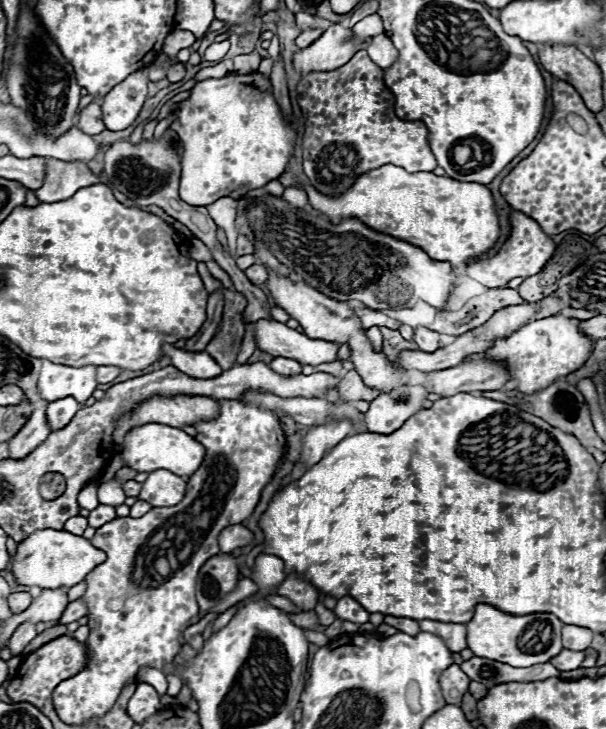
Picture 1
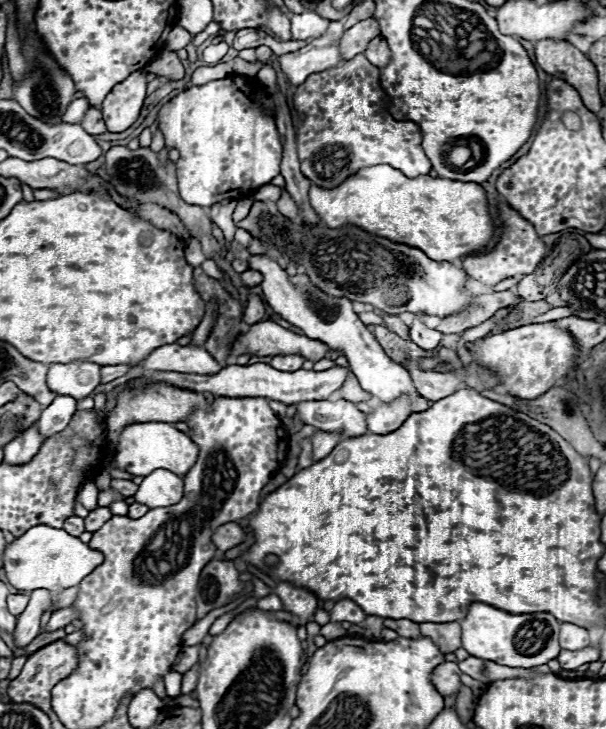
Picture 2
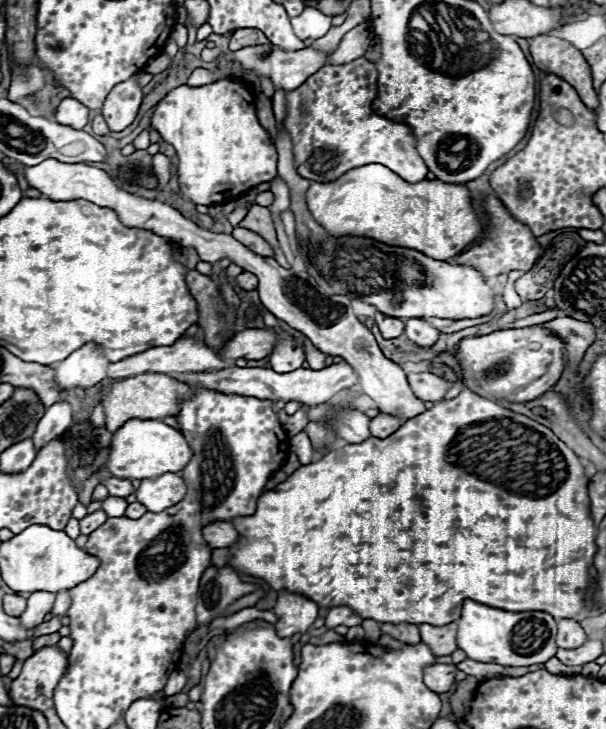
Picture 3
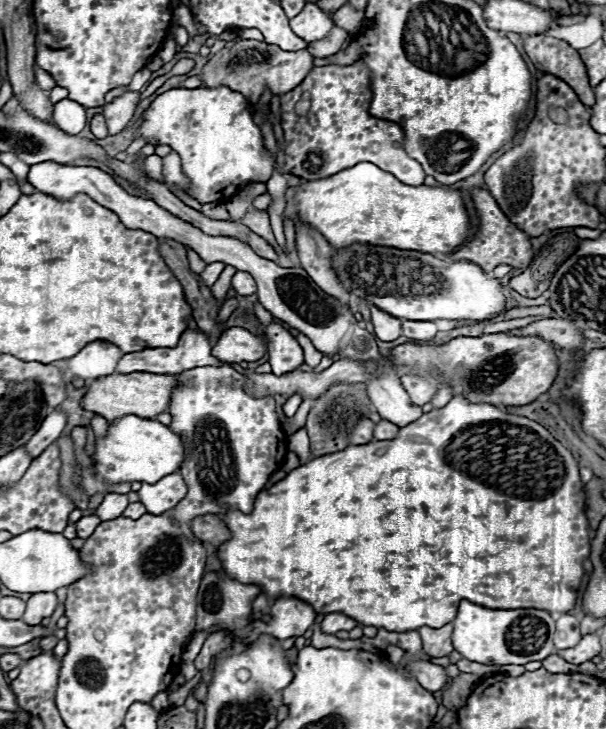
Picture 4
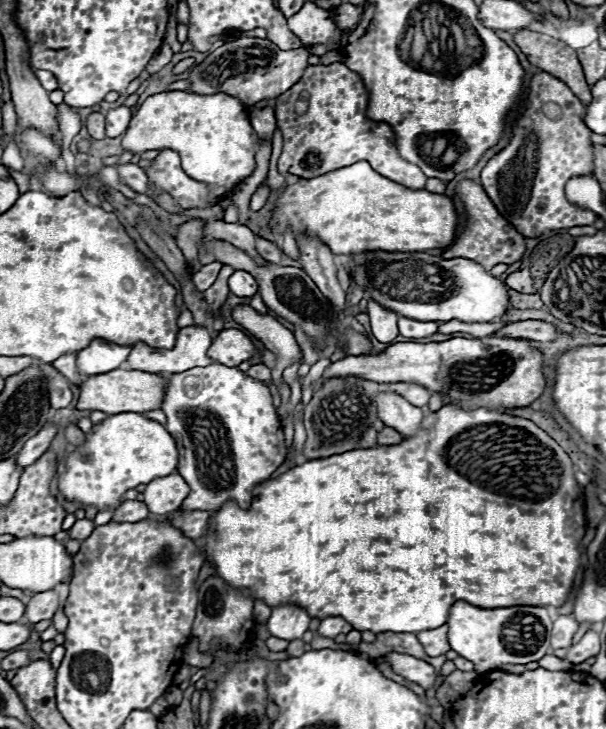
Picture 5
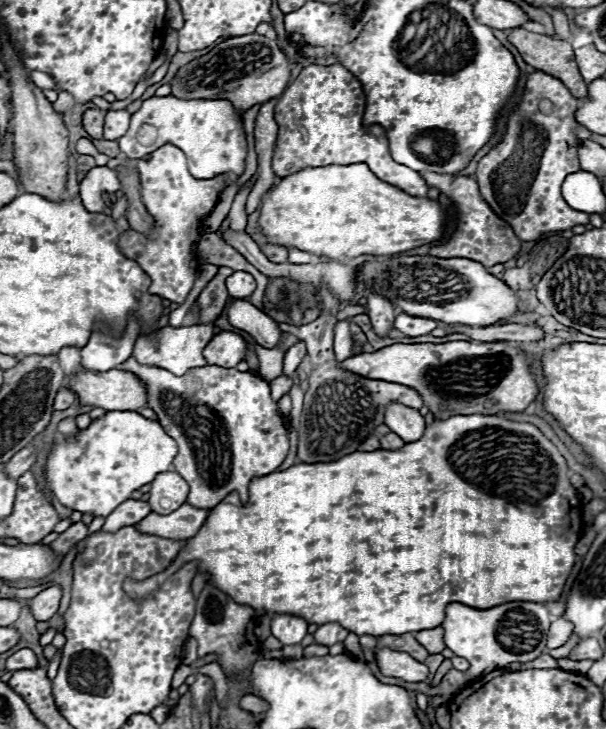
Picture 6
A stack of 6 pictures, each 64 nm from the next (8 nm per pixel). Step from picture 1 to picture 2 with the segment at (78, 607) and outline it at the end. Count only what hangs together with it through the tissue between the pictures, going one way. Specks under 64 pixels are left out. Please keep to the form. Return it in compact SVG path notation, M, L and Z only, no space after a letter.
M74 606L62 608L62 610L58 610L58 612L54 612L54 614L50 616L50 622L48 622L48 626L44 628L44 632L58 630L58 628L64 628L64 626L72 624L76 618L78 618L78 612L76 612L76 608L74 608Z

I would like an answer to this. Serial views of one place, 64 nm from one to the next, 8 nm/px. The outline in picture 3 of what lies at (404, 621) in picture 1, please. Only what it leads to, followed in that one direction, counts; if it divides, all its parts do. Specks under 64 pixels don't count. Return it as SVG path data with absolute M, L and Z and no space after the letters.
M382 624L380 630L384 634L394 636L396 640L400 640L404 644L418 644L420 642L418 626L414 626L414 624Z

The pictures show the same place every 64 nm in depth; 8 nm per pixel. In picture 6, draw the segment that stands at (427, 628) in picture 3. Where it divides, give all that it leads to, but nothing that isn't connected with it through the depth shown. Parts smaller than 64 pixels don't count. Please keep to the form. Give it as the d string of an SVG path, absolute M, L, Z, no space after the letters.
M442 626L432 628L432 630L416 632L414 636L416 636L416 640L418 640L430 654L440 654L440 652L446 648L446 644L444 644L444 640L442 640Z

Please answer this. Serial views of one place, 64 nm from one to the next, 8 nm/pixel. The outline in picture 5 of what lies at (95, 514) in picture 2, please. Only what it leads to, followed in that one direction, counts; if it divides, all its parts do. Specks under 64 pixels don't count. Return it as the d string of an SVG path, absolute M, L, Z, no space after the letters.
M76 520L76 524L70 528L70 538L74 540L86 540L86 536L90 536L90 532L94 530L94 520Z

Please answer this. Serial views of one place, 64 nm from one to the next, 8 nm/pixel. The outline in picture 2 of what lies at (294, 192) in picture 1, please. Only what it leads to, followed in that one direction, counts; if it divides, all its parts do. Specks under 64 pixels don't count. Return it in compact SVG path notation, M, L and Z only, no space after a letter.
M286 190L282 192L282 198L278 200L278 210L280 210L284 216L288 216L290 220L294 220L296 214L298 214L298 206L296 206L296 202L292 200L292 196L290 196Z

